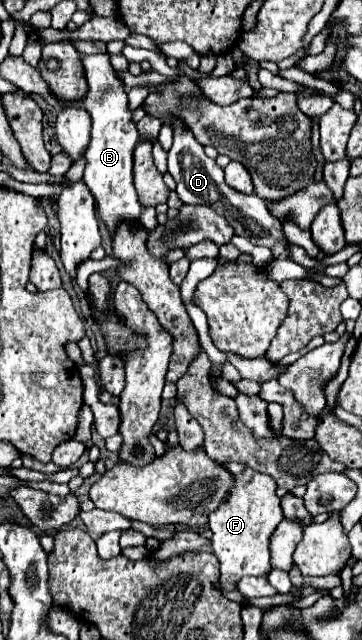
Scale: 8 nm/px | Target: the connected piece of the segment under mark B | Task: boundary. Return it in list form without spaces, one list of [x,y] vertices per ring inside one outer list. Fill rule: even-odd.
[[[83,54],[81,56],[85,76],[89,82],[89,92],[83,100],[83,108],[91,114],[91,144],[85,152],[85,174],[83,182],[89,186],[95,196],[95,204],[99,206],[99,214],[107,228],[113,232],[115,226],[123,220],[137,222],[141,214],[141,206],[137,200],[137,192],[133,188],[131,172],[133,172],[133,150],[137,146],[139,134],[133,122],[133,112],[127,102],[127,92],[123,90],[123,80],[117,76],[115,68],[109,62],[109,54]]]

